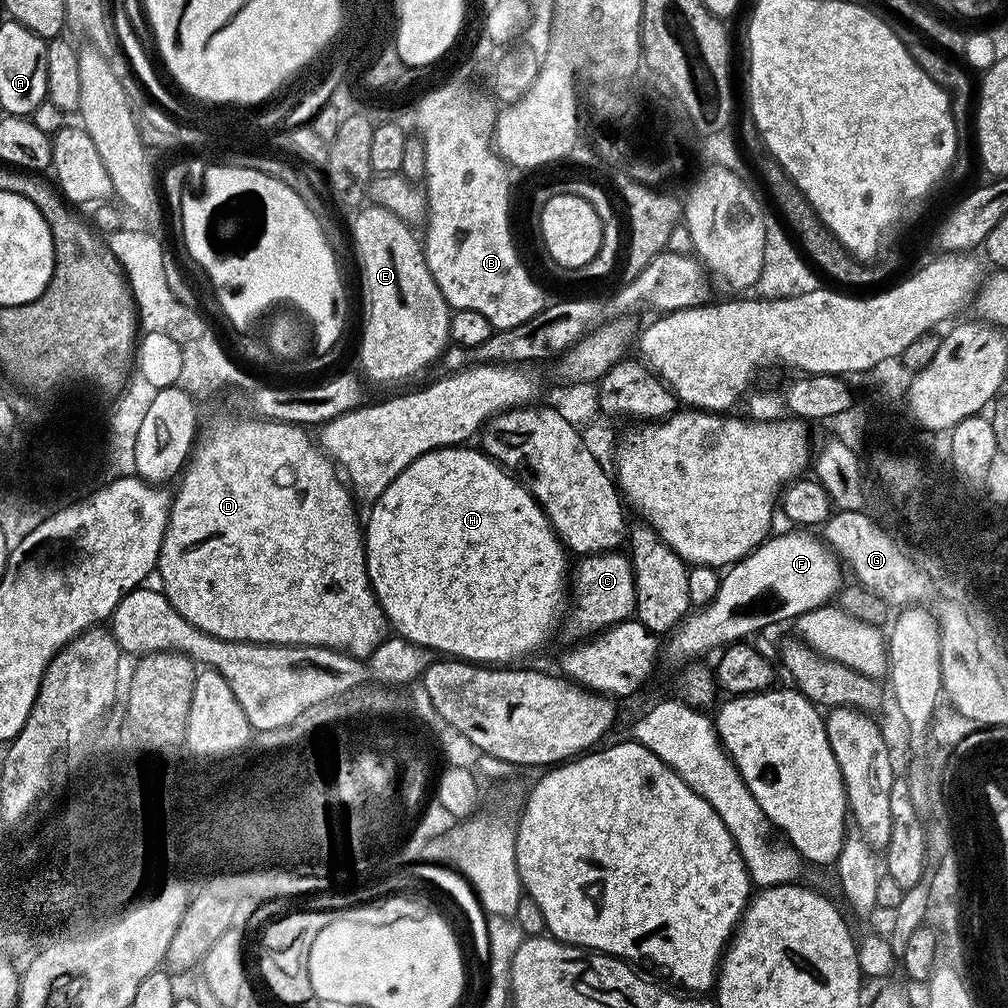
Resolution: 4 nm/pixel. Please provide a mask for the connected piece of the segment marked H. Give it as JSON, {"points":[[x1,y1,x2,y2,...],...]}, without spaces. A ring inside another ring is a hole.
{"points":[[453,446,437,448,434,452,422,454,371,505,372,513,366,516,364,528,364,556,368,559,368,583,374,590,376,601,384,611,385,621,396,627,397,637,404,637,409,642,420,647,426,647,432,652,443,654,448,658,466,660,481,666,512,666,524,662,531,652,536,652,552,635,556,628,561,627,566,616,566,597,570,592,569,553,561,539,556,535,556,529,548,520,548,515,540,509,540,504,520,483,519,479,507,468,496,463,491,456,483,451,468,448,472,446]]}

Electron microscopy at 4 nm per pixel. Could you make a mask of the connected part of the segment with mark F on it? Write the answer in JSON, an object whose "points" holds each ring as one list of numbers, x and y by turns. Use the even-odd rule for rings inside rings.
{"points":[[792,530,781,536,769,535,764,543,758,545,747,556,737,560,720,577,720,589,712,600,688,613,675,628,672,629,668,640,668,656,674,663,683,665,695,661,703,652,715,653,725,646,747,641,748,636,768,628,771,624,780,624,783,620,795,621,796,617,806,614,815,608,823,608,829,602,835,601,845,583,840,573,841,561,828,544,819,535,811,536,808,530]]}

